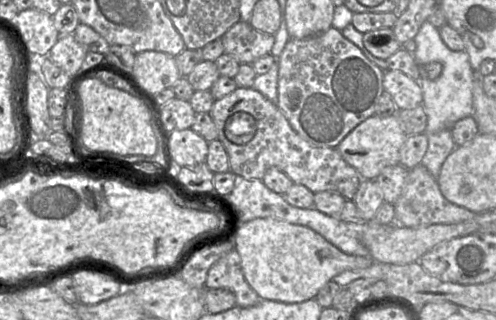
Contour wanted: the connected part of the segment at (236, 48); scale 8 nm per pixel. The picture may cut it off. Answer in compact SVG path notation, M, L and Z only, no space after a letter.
M239 21L222 37L224 54L232 56L239 64L253 64L271 53L275 37L254 29L250 23Z

